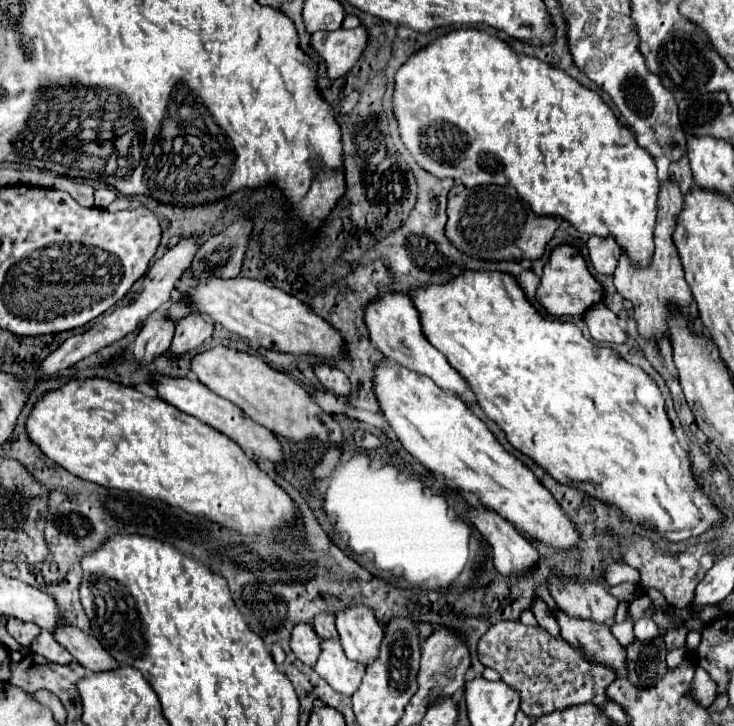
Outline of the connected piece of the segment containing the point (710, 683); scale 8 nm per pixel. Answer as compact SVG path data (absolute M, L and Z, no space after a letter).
M697 665L697 673L695 673L695 683L693 683L693 695L697 697L697 701L701 701L703 705L711 705L717 699L717 683L709 677L709 673Z

